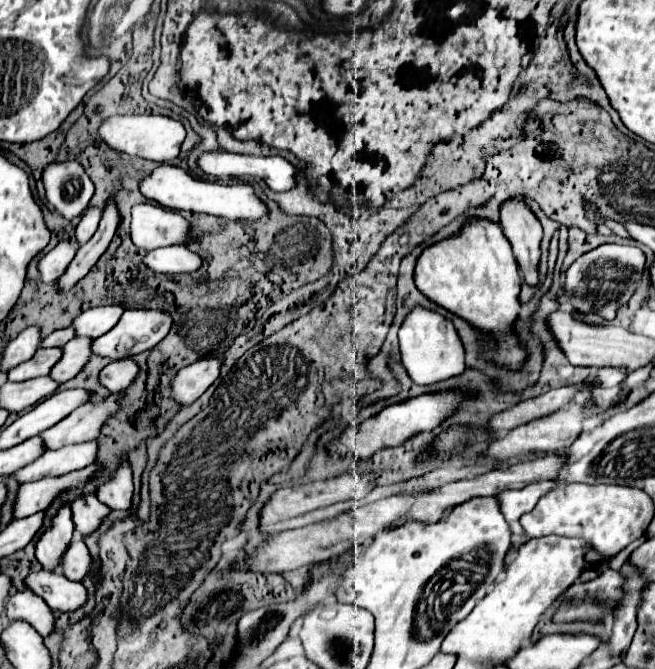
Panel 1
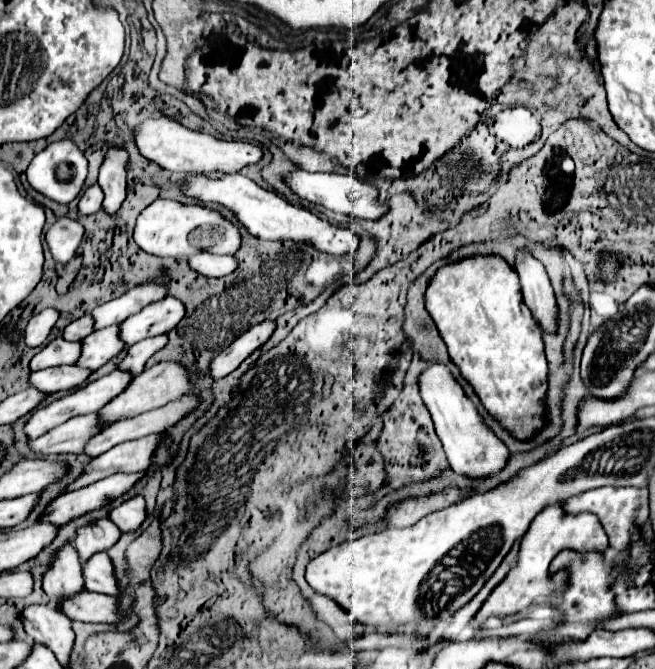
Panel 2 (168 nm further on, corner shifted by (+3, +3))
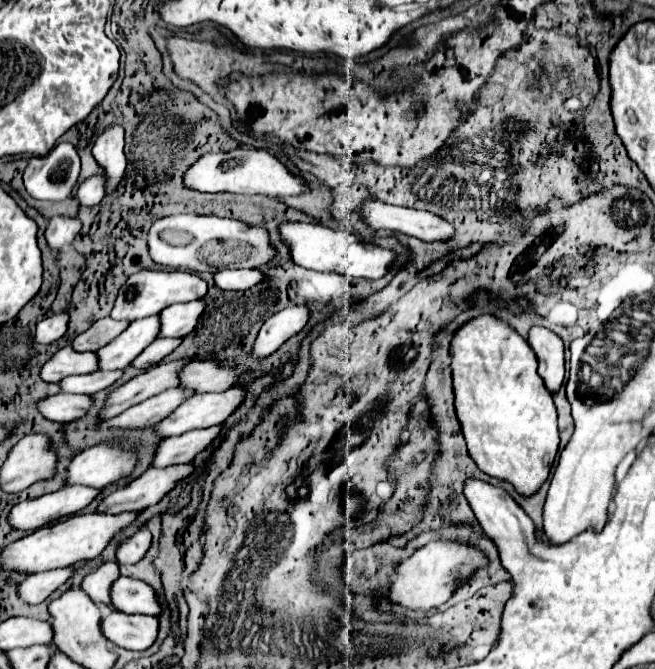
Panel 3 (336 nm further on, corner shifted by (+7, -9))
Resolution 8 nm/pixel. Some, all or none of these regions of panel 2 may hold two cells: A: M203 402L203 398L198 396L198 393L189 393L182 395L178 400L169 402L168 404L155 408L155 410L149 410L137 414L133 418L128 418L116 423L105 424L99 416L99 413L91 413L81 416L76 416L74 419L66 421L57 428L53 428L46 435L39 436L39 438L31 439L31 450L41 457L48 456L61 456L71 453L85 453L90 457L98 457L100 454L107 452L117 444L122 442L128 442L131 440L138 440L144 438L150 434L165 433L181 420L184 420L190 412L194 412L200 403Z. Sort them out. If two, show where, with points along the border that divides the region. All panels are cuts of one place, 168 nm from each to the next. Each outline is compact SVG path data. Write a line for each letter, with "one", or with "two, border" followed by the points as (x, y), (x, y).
A: two, border (108, 426), (94, 435), (85, 444), (83, 452)

